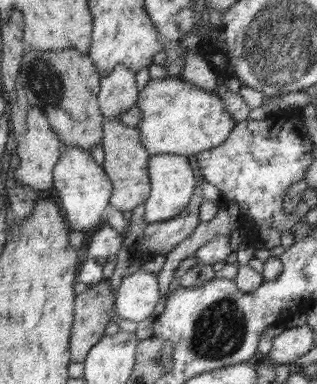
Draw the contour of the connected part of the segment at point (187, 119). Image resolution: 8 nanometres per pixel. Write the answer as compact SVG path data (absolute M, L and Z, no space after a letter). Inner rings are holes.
M183 78L150 79L138 94L136 106L141 111L141 122L136 126L140 132L140 141L151 155L196 155L219 146L237 124L227 113L218 94L213 95Z

